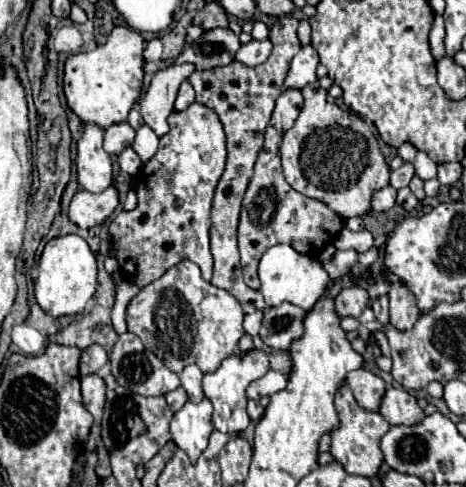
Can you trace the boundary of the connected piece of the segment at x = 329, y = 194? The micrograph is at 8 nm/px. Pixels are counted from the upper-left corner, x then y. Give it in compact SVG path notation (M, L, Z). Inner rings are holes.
M317 82L307 84L301 90L301 94L305 98L301 114L295 120L295 126L285 132L281 148L279 148L285 180L297 192L331 206L331 210L335 210L335 214L339 214L343 220L367 214L371 208L371 194L389 184L389 166L379 150L379 144L371 128L357 114L341 110L335 102L331 102L327 90L323 90Z

